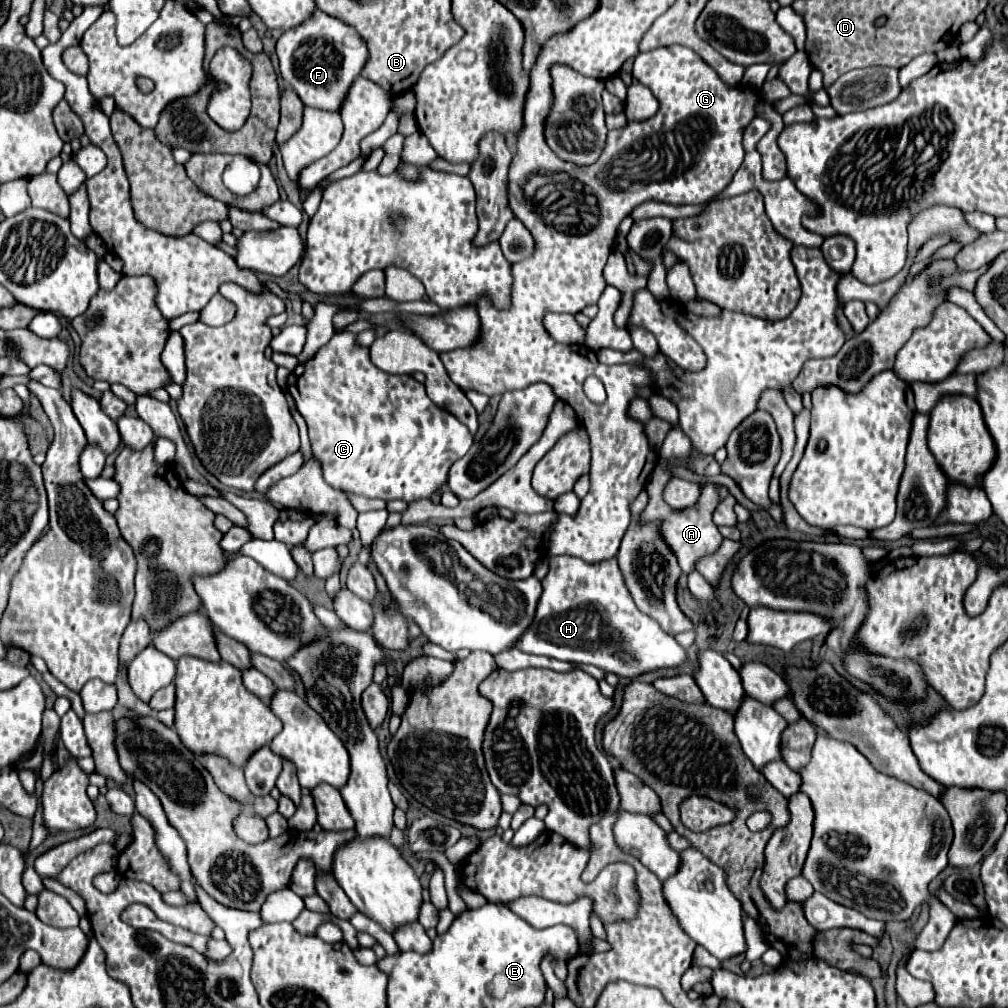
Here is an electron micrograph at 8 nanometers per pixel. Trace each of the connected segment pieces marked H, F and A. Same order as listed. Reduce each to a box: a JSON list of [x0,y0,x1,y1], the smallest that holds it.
[[516,555,686,679],[276,11,368,111],[642,459,722,575]]

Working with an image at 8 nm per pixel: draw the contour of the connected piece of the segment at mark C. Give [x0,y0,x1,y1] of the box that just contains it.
[288,311,474,503]

